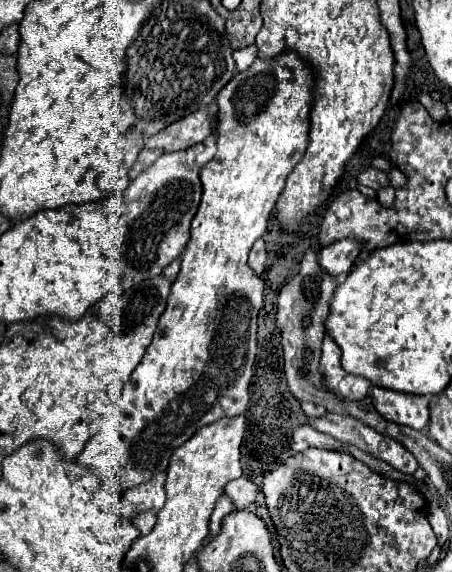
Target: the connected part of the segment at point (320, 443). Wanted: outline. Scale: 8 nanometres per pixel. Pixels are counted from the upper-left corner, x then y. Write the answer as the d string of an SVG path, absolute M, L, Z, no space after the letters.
M302 426L302 428L296 428L294 432L294 444L292 448L296 452L300 450L306 450L306 448L326 448L326 450L344 450L344 444L334 440L332 436L328 434L322 434L320 430L312 428L312 426Z

